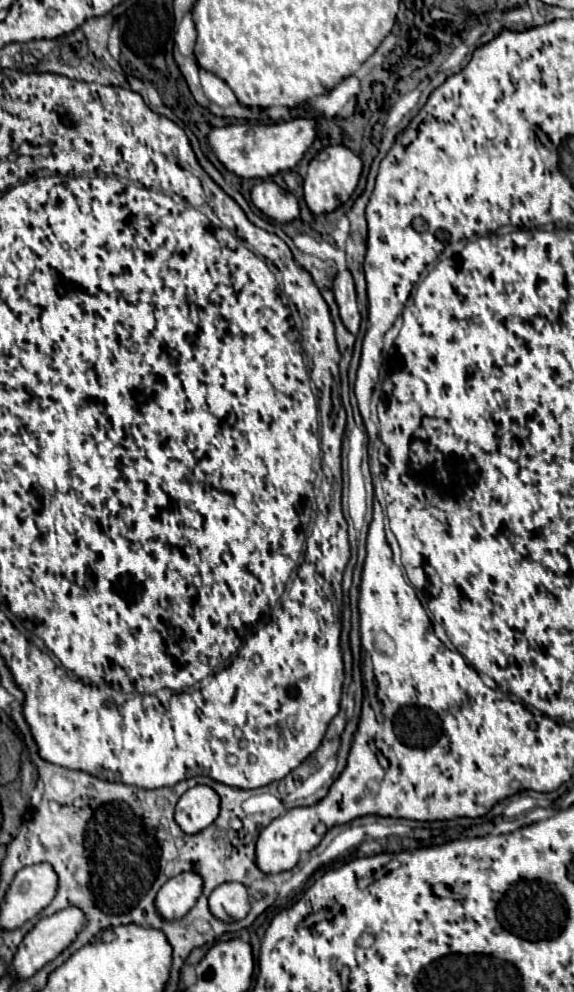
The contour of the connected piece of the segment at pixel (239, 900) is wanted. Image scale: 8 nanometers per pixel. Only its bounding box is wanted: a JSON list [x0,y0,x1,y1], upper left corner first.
[209,882,249,922]

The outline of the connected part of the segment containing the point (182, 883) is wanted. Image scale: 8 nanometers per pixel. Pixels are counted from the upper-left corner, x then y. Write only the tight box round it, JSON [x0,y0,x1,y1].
[155,872,203,922]

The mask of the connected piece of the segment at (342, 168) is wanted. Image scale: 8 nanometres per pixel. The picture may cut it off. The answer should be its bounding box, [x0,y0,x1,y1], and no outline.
[303,146,363,214]

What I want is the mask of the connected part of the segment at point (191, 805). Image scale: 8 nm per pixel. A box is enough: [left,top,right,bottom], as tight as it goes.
[175,786,219,834]

